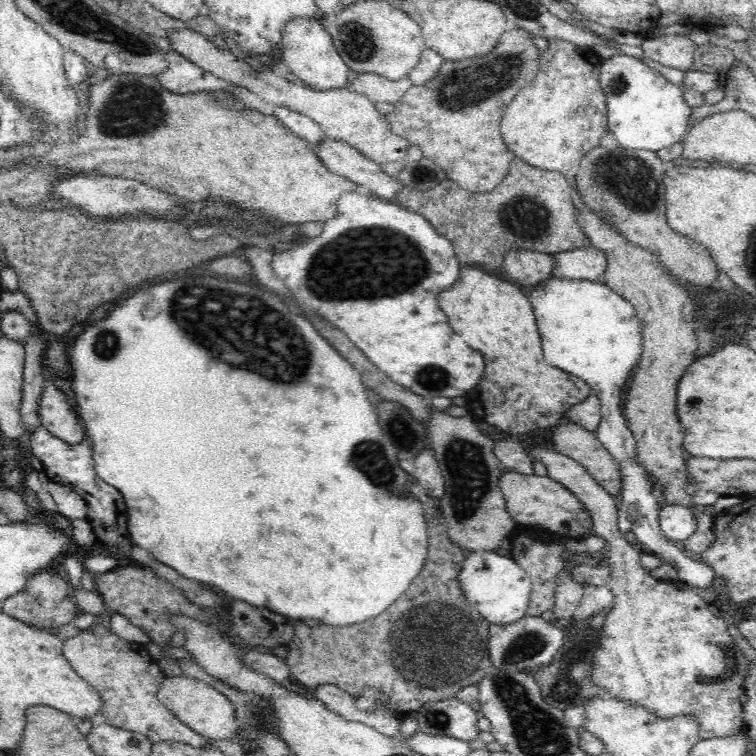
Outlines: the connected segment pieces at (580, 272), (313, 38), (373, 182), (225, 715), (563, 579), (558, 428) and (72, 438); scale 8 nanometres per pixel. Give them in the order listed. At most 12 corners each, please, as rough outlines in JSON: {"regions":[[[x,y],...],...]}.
{"regions":[[[592,246],[553,254],[552,278],[598,281],[607,256]],[[319,17],[287,22],[282,62],[312,89],[348,86],[350,68]],[[340,140],[310,148],[330,172],[378,198],[402,188],[396,176]],[[165,677],[159,702],[204,738],[238,740],[234,704],[208,683]],[[570,571],[559,575],[555,618],[572,618],[585,585],[572,579]],[[562,418],[554,451],[577,460],[608,494],[620,494],[619,466],[595,431]],[[51,380],[38,404],[41,426],[70,444],[85,430]]]}

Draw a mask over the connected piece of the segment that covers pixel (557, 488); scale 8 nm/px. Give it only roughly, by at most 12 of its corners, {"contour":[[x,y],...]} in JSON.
{"contour":[[548,475],[499,476],[518,525],[570,538],[594,534],[591,513]]}

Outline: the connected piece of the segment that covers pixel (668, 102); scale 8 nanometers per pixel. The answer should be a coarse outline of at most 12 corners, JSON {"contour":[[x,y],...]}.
{"contour":[[603,61],[607,128],[658,153],[684,140],[692,109],[655,65]]}

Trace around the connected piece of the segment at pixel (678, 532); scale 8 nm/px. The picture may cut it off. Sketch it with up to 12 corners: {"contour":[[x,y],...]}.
{"contour":[[668,504],[659,525],[669,540],[686,540],[697,525],[695,505]]}

